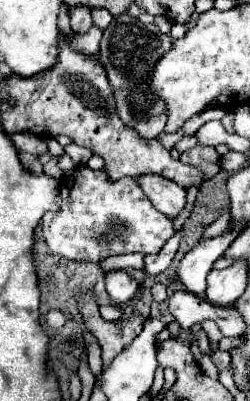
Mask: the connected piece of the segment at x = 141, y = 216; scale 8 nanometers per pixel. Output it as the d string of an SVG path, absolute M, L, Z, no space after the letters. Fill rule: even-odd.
M85 165L75 169L73 177L63 177L59 191L61 211L45 213L41 219L43 237L51 253L73 259L99 263L109 255L123 253L159 253L165 241L175 233L173 221L163 217L135 179L109 181L103 171L91 171Z

